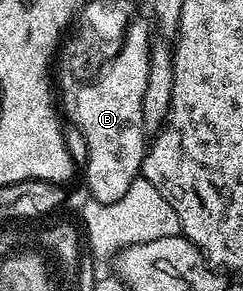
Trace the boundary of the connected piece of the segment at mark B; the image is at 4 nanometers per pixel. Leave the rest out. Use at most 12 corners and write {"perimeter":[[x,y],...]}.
{"perimeter":[[152,27],[126,29],[118,63],[78,95],[86,187],[120,201],[148,150]]}

